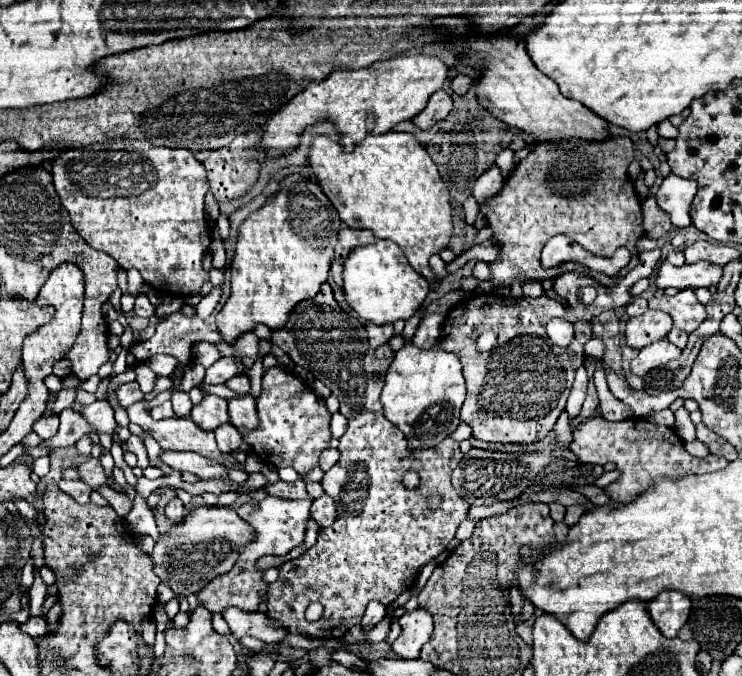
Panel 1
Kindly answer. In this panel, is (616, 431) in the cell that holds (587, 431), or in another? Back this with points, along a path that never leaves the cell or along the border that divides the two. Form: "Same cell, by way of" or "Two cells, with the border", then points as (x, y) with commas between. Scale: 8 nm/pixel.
Same cell, by way of (588, 430)

